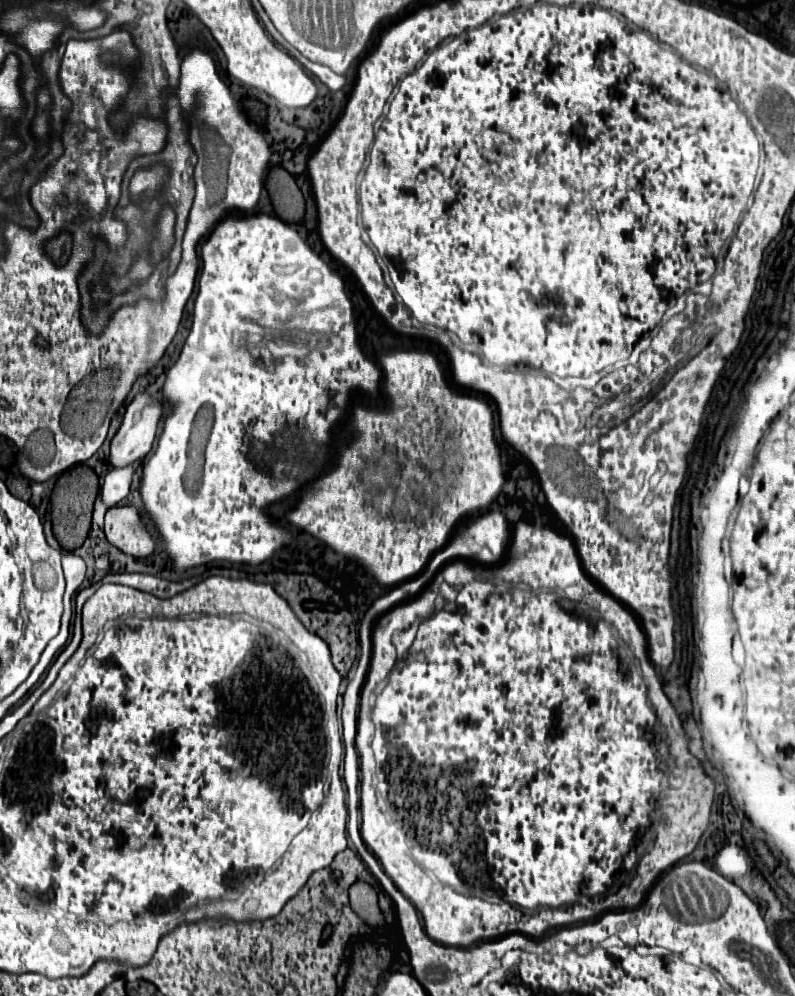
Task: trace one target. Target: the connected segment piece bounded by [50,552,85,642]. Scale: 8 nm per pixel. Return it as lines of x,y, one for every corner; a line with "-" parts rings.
63,552
63,573
66,580
66,588
63,596
64,611
61,618
61,626
58,635
50,642
65,642
69,638
69,626
73,616
72,599
79,590
81,582
85,580
85,560
77,556
75,552

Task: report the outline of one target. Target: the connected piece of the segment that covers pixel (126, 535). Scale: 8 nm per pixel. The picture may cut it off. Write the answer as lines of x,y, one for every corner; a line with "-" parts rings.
133,504
113,506
107,510
105,536
113,546
135,558
145,558
155,550
155,538
149,534

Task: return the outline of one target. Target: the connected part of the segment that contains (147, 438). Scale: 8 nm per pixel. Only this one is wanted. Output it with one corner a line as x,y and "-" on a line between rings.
139,392
127,406
121,428
111,440
111,464
121,468
143,460
153,446
163,404
147,392

